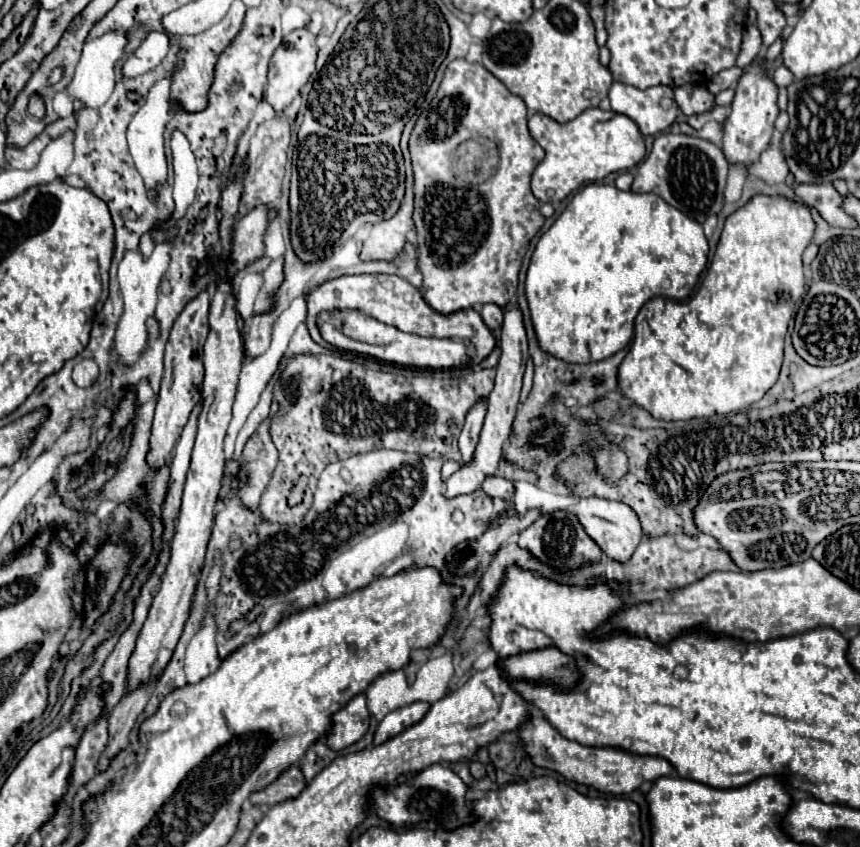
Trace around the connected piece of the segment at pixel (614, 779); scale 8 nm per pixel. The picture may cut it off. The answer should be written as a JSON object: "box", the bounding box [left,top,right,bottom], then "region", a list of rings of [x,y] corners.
{"box":[519,711,675,795],"region":[[[541,711],[533,713],[533,719],[521,727],[519,737],[535,765],[557,771],[569,781],[595,787],[597,791],[603,791],[609,795],[629,795],[635,789],[639,789],[641,783],[645,781],[657,781],[659,777],[675,773],[673,765],[663,757],[631,755],[627,751],[613,749],[613,747],[587,747],[577,741],[571,741],[563,737],[557,729],[553,729]]]}

